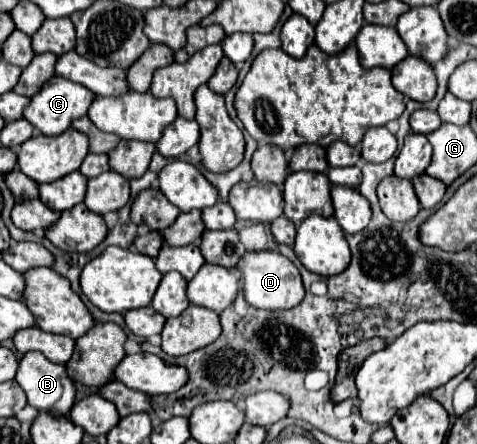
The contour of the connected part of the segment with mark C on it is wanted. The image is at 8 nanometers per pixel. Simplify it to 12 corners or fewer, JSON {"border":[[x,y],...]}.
{"border":[[52,77],[24,109],[36,131],[62,135],[94,95]]}

